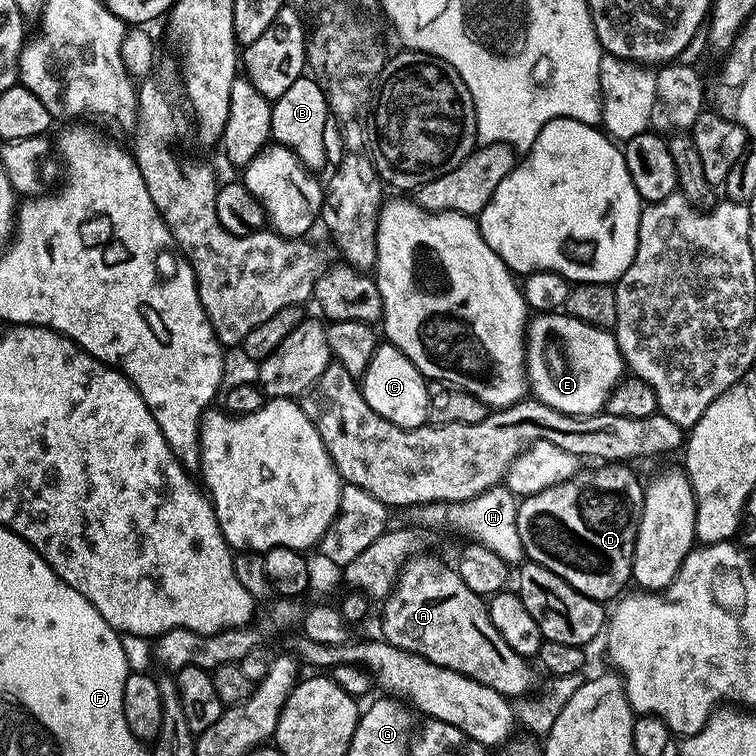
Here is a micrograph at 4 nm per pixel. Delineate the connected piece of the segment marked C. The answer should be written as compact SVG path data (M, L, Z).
M387 342L377 343L376 353L370 358L370 366L366 366L362 377L362 391L370 410L374 410L382 418L394 422L394 426L403 428L423 428L428 421L428 387L429 381L398 350Z

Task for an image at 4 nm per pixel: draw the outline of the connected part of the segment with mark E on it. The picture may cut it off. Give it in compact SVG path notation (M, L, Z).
M560 312L536 314L531 317L530 380L534 385L535 399L541 400L546 406L571 416L594 416L603 413L625 372L624 356L611 331L595 328L578 318Z

